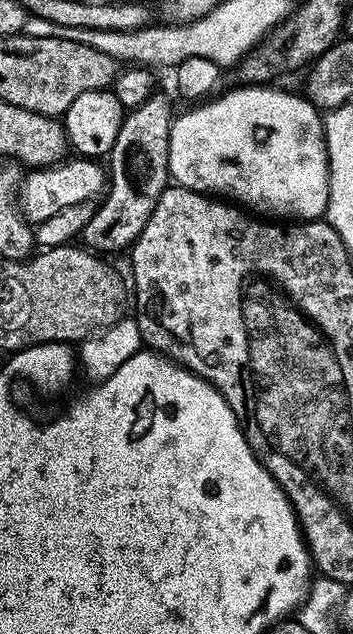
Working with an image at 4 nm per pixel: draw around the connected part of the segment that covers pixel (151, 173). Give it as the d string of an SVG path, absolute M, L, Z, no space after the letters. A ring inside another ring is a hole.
M154 91L142 105L126 112L113 152L107 157L112 177L107 196L96 206L93 218L87 223L83 234L84 244L90 250L104 251L106 254L116 249L128 250L147 227L163 191L171 181L169 126L173 124L174 116L175 108L169 102L168 95L161 91Z

